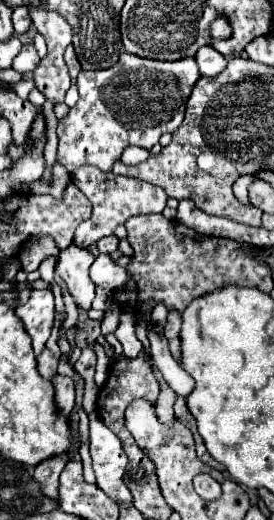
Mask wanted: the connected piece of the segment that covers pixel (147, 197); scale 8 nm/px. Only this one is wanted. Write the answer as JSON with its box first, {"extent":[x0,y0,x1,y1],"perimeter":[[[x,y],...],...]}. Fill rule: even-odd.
{"extent":[70,167,168,249],"perimeter":[[[80,167],[70,173],[72,183],[90,199],[92,203],[92,217],[78,225],[74,233],[74,243],[78,247],[90,249],[100,239],[114,233],[114,229],[128,221],[134,215],[146,215],[146,213],[162,213],[168,201],[168,195],[162,187],[156,187],[152,183],[132,179],[132,177],[120,177],[114,173],[104,173],[98,167]]]}

